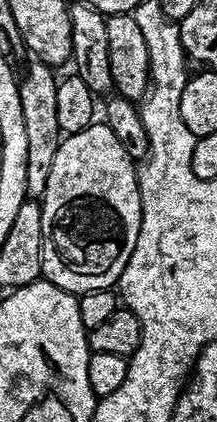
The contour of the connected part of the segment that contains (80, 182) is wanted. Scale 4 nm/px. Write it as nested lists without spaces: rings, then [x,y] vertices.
[[[96,121],[91,123],[81,133],[66,136],[57,149],[57,157],[53,157],[53,169],[49,169],[49,185],[45,185],[45,193],[41,197],[41,233],[43,234],[43,274],[42,278],[48,279],[53,285],[70,291],[76,296],[81,296],[87,291],[106,291],[118,284],[121,273],[133,253],[133,245],[137,245],[137,233],[141,229],[141,193],[139,192],[139,176],[136,164],[133,162],[131,152],[113,134],[113,129],[107,127],[106,122]]]

